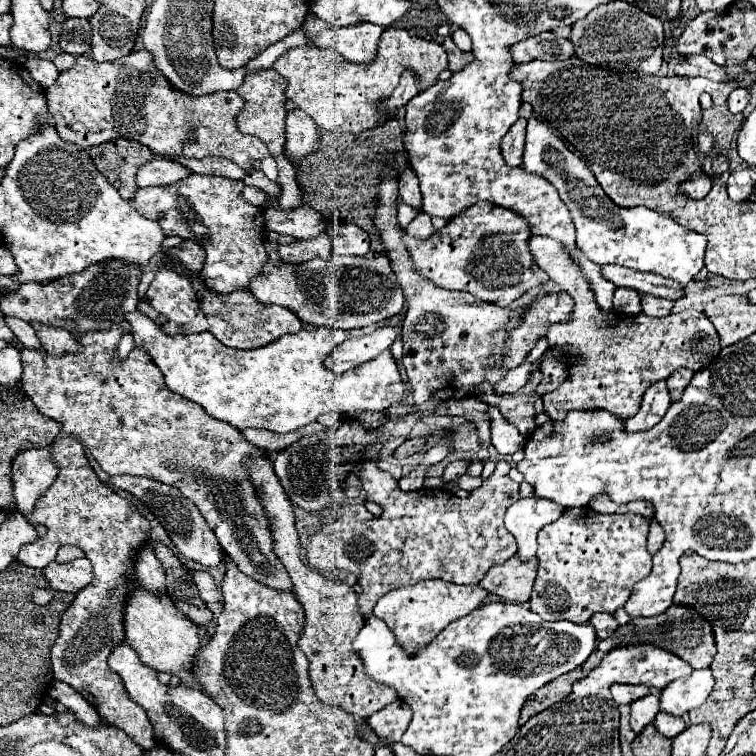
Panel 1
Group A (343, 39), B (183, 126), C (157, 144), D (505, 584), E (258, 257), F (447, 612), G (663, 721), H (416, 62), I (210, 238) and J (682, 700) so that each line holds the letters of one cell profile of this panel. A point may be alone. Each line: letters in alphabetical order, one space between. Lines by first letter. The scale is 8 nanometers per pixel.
A
B C
D
E I
F
G
H
J

